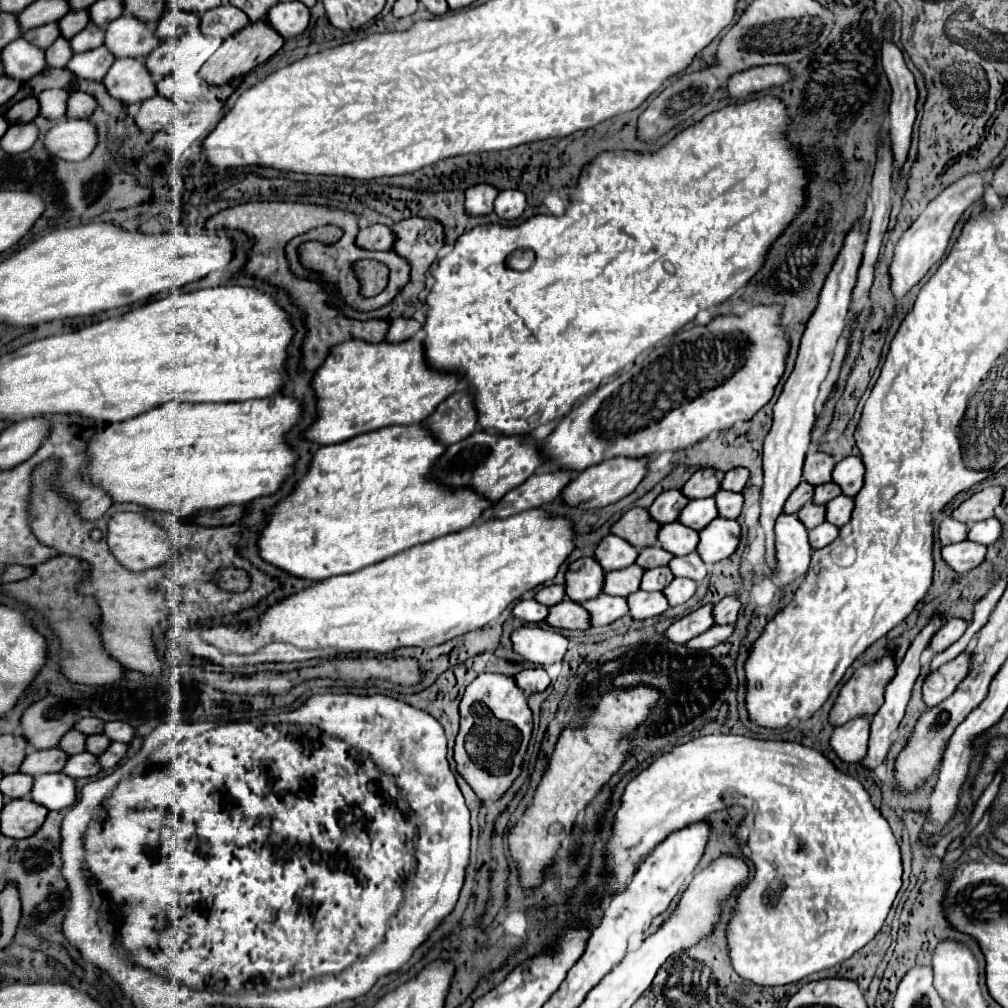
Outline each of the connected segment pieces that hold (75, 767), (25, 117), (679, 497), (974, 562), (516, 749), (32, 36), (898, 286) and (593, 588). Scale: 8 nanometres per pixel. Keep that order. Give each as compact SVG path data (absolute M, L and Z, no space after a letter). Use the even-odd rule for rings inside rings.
M81 752L75 756L69 756L69 762L65 764L63 774L71 776L71 778L87 778L87 776L95 776L101 770L97 756L89 754L89 752Z
M25 98L21 102L17 102L7 114L5 118L11 122L11 124L27 124L27 122L33 122L35 116L39 114L39 104L35 98Z
M667 490L667 492L661 492L653 504L649 506L649 516L659 522L659 524L669 524L669 522L675 522L679 512L685 508L689 500L679 492L679 490Z
M961 542L961 544L951 544L951 546L943 546L941 548L941 556L943 560L957 572L957 574L965 574L973 568L977 568L983 558L987 554L987 548L983 544L975 544L975 542Z
M479 674L461 698L461 730L455 740L453 760L481 802L499 800L521 774L523 756L533 732L533 714L515 680L503 674Z
M45 24L45 26L39 26L39 28L33 28L33 30L27 30L23 34L23 38L27 42L33 42L33 46L37 44L37 48L45 50L51 46L53 40L57 40L61 34L59 34L59 28L57 24Z
M971 174L965 176L961 180L957 180L955 184L951 184L949 188L945 188L923 212L921 216L903 232L903 236L899 238L895 250L893 250L893 260L889 264L889 278L891 278L891 292L895 300L901 300L927 272L929 268L939 262L945 254L947 242L953 234L953 228L957 224L957 220L961 218L961 214L975 202L983 202L983 174Z
M579 558L565 572L565 594L577 604L595 598L603 588L603 576L605 570L595 558Z

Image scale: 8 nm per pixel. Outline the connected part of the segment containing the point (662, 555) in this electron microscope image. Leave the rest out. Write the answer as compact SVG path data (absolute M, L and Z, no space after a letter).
M651 546L651 548L645 548L639 552L635 564L641 566L643 570L649 570L649 568L657 568L657 566L667 566L671 558L673 558L673 554L661 550L661 546Z

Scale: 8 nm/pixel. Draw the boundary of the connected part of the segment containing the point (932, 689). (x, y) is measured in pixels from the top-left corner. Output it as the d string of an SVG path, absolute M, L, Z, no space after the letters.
M961 654L925 678L923 702L927 704L927 708L937 706L955 692L959 682L969 674L969 664L969 654Z

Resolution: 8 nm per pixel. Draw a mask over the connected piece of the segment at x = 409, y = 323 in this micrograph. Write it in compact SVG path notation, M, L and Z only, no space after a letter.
M397 318L397 320L391 322L385 340L387 340L387 342L401 342L401 340L415 338L419 332L421 332L421 324L419 324L417 320L413 320L413 318L411 318L411 320L405 320L405 318L401 320L401 318Z

